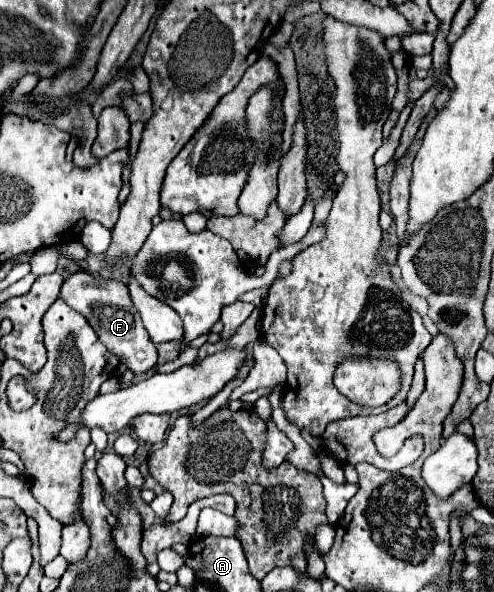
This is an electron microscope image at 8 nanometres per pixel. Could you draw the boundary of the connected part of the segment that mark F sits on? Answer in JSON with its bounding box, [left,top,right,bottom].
[60,271,158,373]

